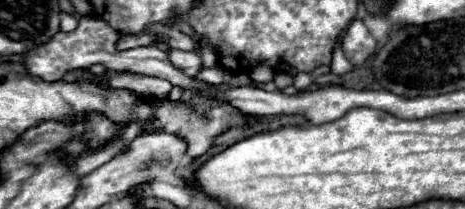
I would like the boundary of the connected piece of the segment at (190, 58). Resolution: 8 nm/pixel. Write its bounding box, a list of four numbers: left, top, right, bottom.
[169,50,203,76]

